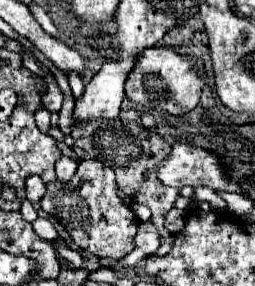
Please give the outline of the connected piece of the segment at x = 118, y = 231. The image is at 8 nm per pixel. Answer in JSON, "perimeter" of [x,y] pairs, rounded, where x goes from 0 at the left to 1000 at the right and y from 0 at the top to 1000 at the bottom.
{"perimeter":[[[376,559],[314,566],[282,636],[220,629],[180,643],[180,678],[157,692],[157,727],[204,748],[322,874],[345,874],[384,902],[478,902],[525,867],[525,825],[549,769],[518,727],[471,699],[439,587]]]}

